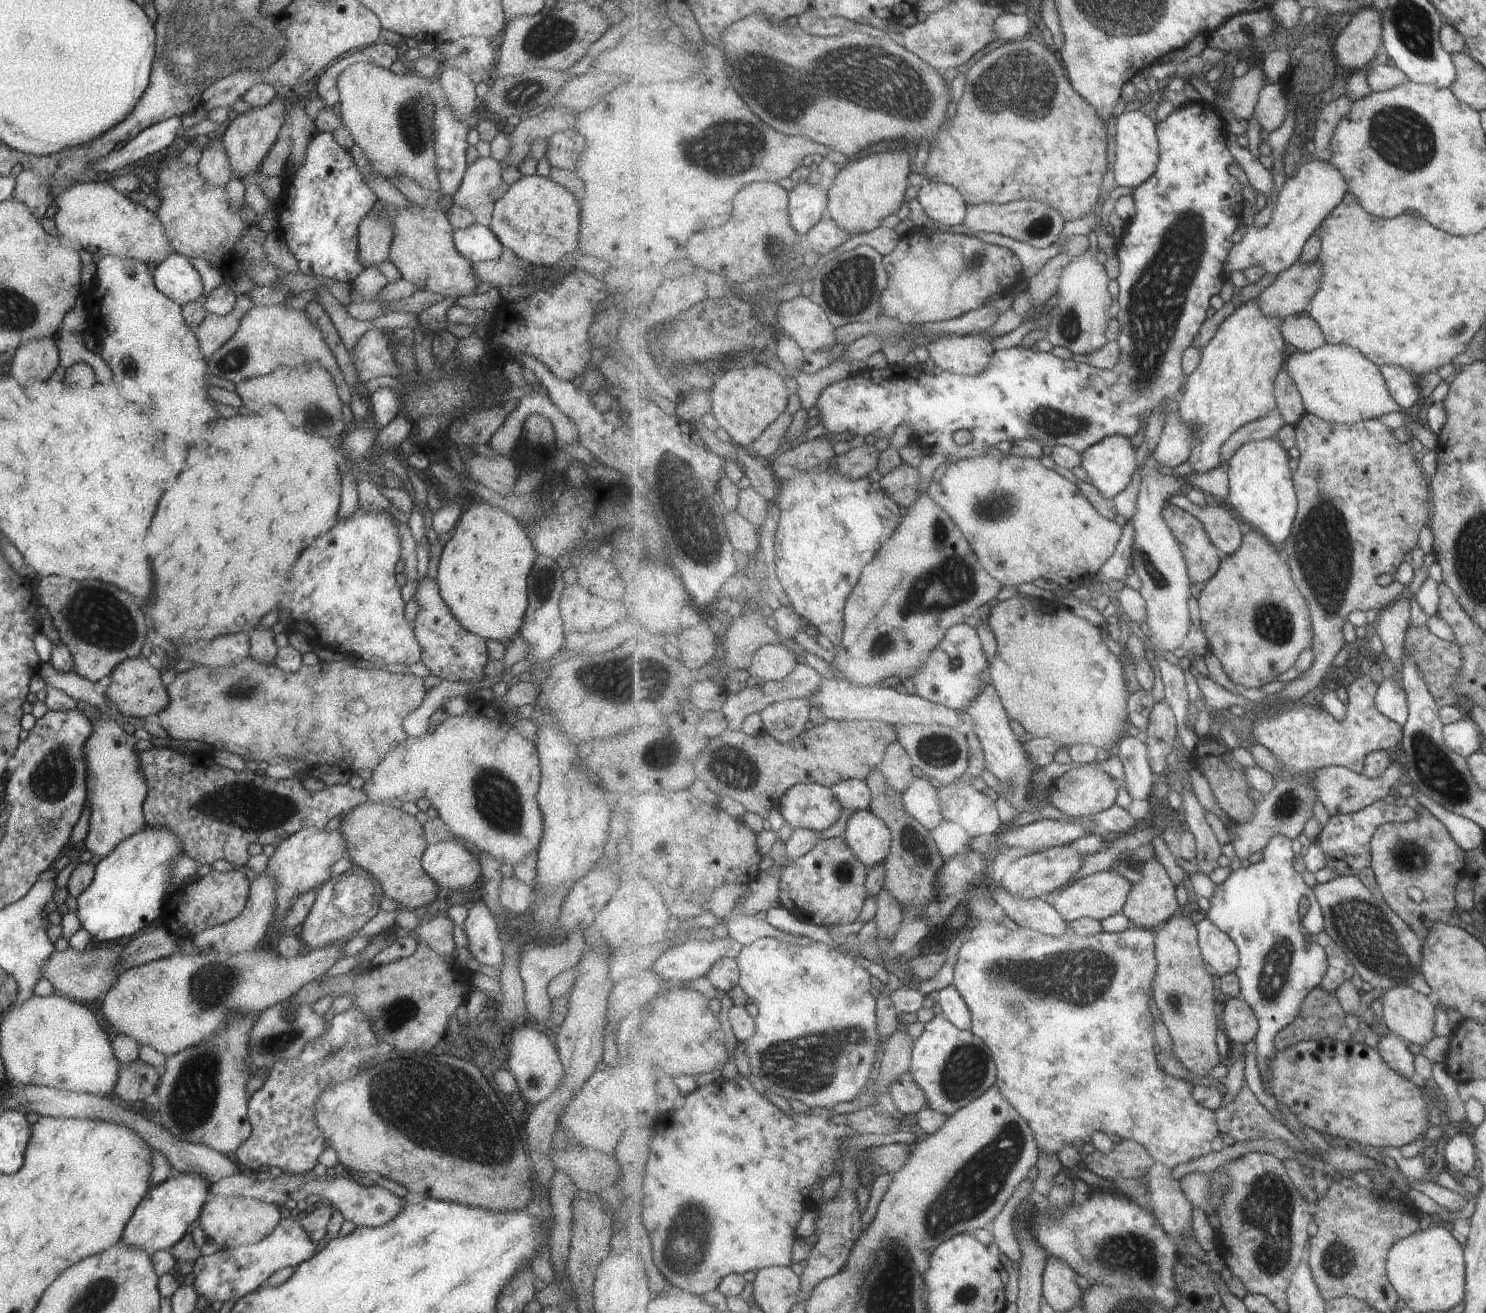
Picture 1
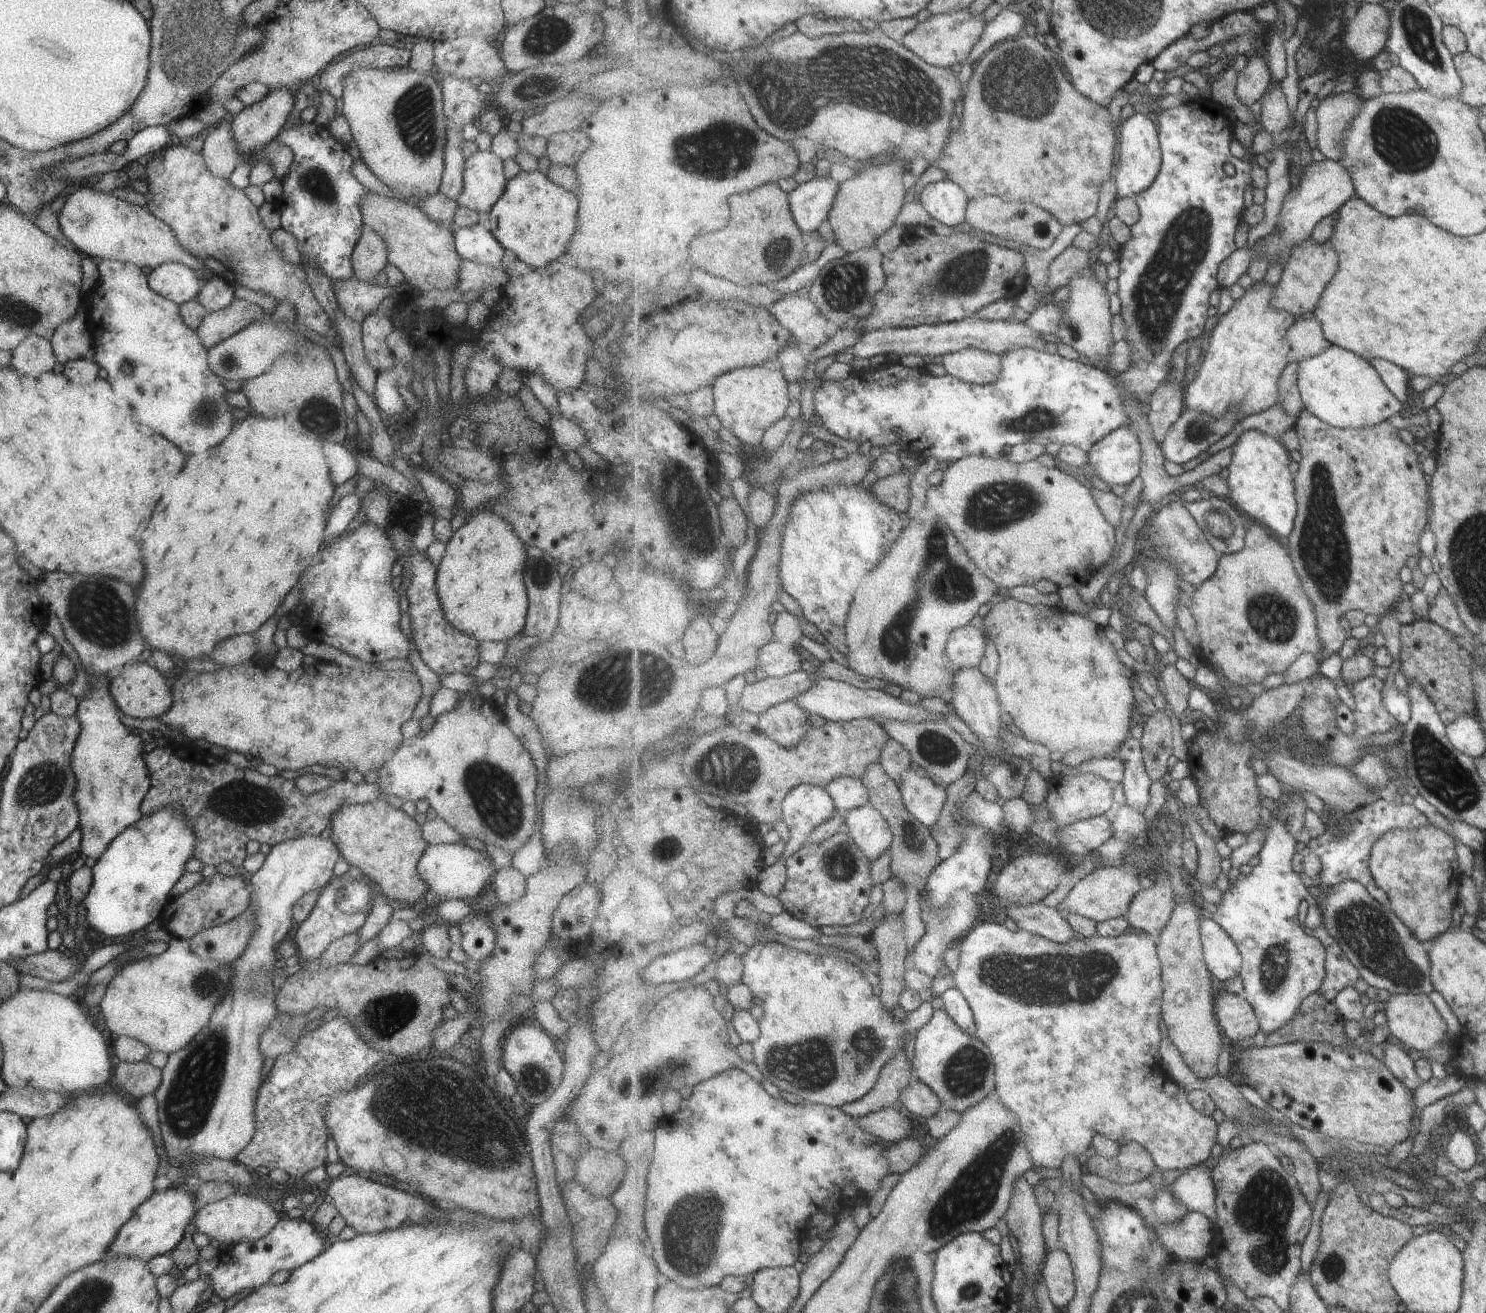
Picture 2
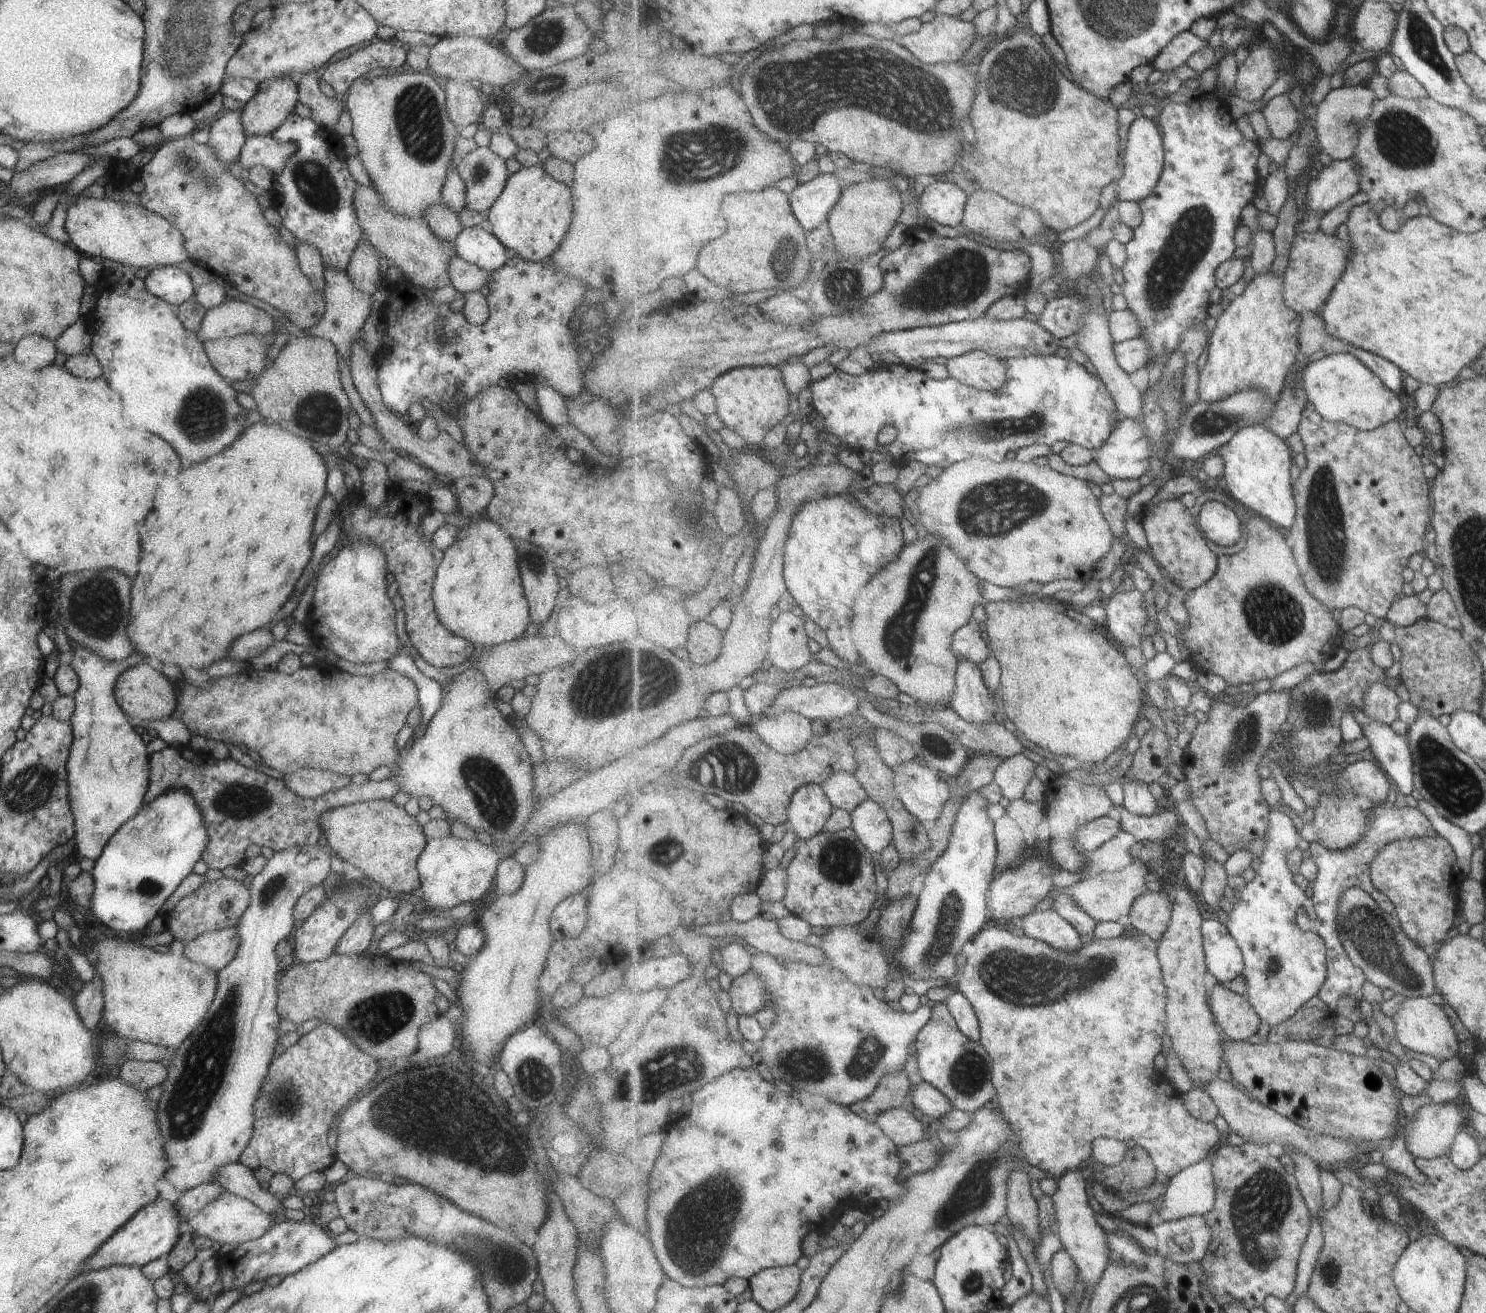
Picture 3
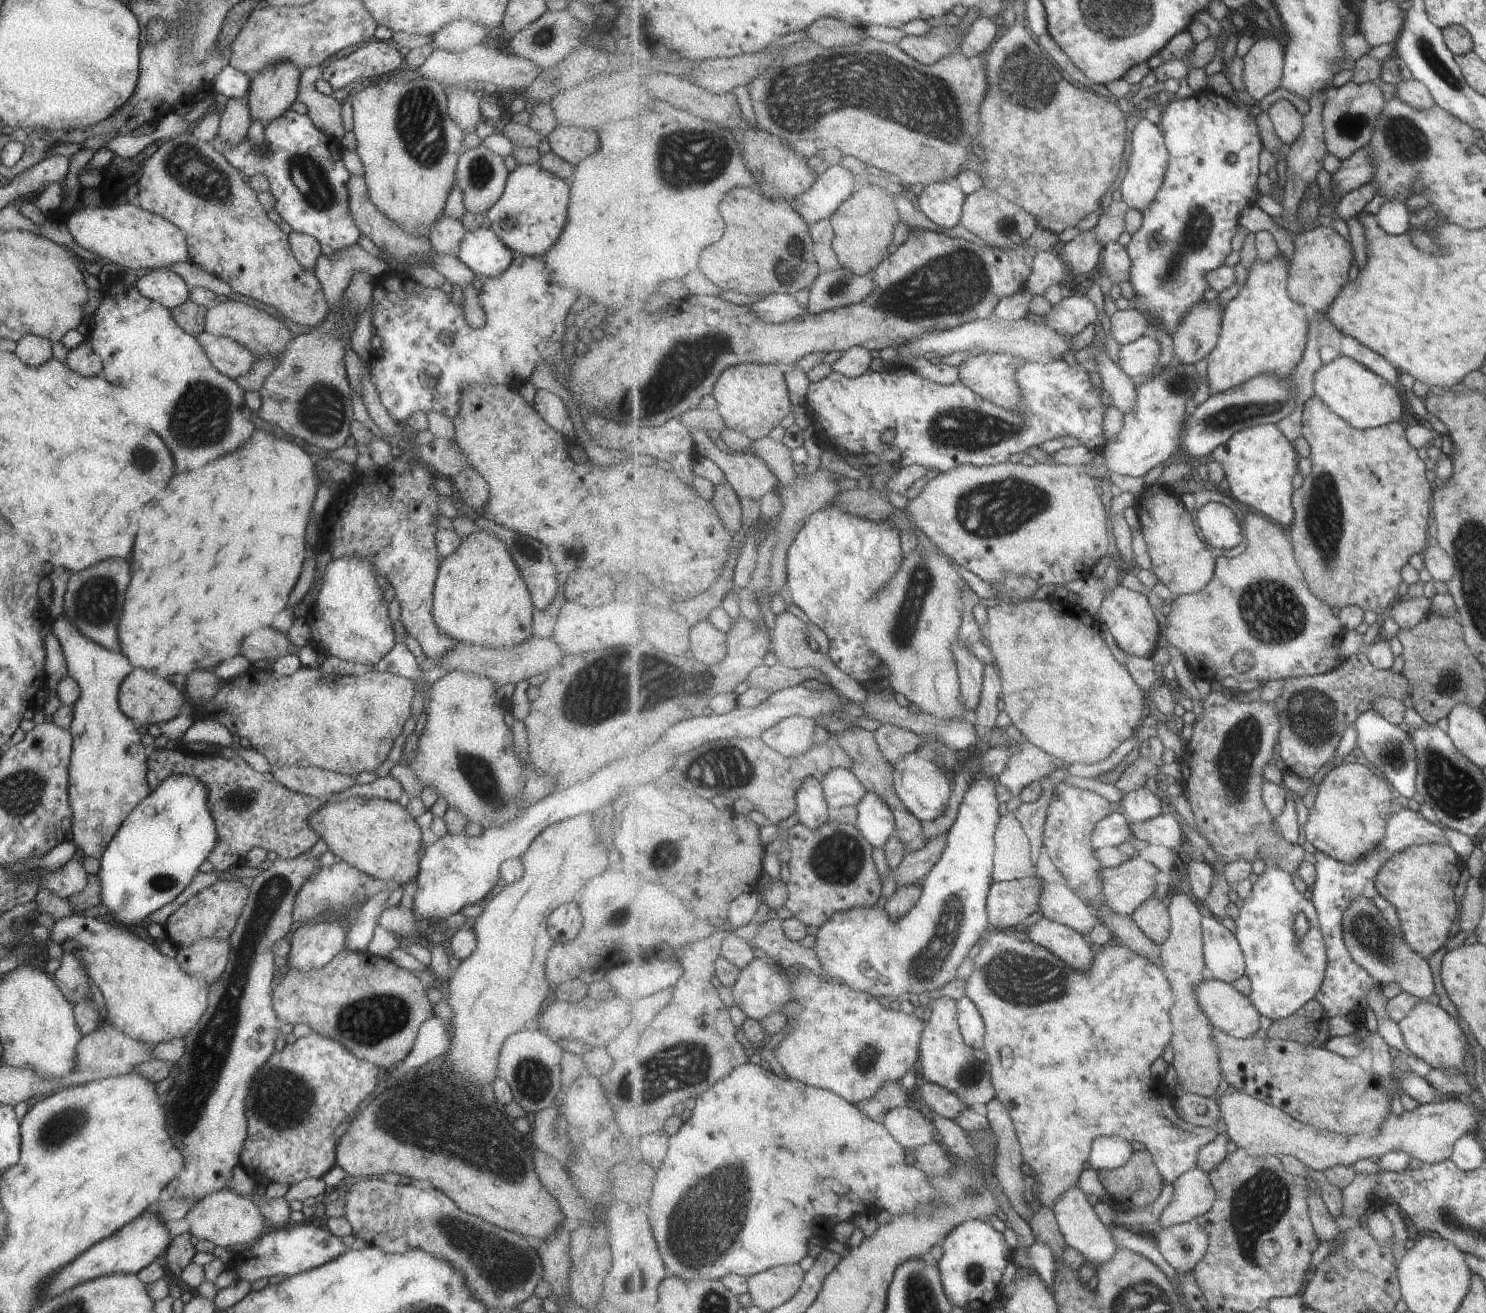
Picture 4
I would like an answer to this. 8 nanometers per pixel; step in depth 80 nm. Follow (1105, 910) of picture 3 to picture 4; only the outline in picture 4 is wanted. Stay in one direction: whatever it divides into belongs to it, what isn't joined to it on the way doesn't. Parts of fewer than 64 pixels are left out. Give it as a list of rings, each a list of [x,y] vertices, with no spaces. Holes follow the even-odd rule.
[[[1134,854],[1117,868],[1101,871],[1105,904],[1118,915],[1132,914],[1157,892],[1157,876],[1161,869],[1145,857]]]

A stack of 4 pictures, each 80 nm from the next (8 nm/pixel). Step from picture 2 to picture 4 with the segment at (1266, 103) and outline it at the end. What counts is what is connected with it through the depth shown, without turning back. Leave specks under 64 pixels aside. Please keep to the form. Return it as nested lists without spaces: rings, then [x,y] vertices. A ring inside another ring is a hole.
[[[1286,99],[1273,103],[1268,109],[1268,113],[1273,121],[1277,136],[1287,146],[1291,146],[1303,132],[1304,116],[1299,114],[1299,110]]]

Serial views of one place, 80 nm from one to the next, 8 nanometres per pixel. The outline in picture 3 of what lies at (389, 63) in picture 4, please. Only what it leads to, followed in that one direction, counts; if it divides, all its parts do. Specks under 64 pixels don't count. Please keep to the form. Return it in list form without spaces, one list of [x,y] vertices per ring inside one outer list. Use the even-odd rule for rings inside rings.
[[[393,40],[373,42],[339,61],[325,67],[320,80],[326,82],[339,98],[348,90],[351,82],[373,68],[386,68],[392,71],[401,66],[406,59],[406,52],[401,44]]]

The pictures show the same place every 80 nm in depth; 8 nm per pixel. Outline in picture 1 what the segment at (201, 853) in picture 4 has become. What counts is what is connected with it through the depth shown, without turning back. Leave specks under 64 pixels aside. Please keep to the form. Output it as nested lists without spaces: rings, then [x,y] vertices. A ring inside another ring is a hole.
[[[143,825],[141,830],[122,838],[113,850],[94,866],[89,886],[76,898],[79,924],[97,940],[115,940],[121,936],[131,936],[137,930],[146,930],[155,921],[162,909],[165,889],[170,882],[170,859],[182,854],[177,835],[165,825]]]

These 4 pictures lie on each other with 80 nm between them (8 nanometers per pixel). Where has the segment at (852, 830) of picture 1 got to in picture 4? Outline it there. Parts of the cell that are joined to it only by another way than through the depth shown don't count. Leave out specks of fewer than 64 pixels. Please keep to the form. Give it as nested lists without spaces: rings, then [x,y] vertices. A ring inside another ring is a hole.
[[[869,790],[856,807],[858,810],[857,828],[865,835],[865,838],[868,838],[873,847],[883,849],[886,842],[896,834],[896,818],[891,807],[878,792]]]

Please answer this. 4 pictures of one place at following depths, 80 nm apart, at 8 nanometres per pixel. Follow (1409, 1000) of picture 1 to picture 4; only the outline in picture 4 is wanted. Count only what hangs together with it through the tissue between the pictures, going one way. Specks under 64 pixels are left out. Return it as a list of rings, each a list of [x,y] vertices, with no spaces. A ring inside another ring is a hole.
[[[1419,1003],[1407,1018],[1400,1020],[1400,1031],[1406,1042],[1407,1053],[1418,1056],[1427,1066],[1446,1072],[1446,1082],[1453,1084],[1453,1080],[1466,1080],[1465,1073],[1465,1052],[1469,1051],[1461,1030],[1453,1022],[1449,1014],[1445,1014],[1439,1005]]]

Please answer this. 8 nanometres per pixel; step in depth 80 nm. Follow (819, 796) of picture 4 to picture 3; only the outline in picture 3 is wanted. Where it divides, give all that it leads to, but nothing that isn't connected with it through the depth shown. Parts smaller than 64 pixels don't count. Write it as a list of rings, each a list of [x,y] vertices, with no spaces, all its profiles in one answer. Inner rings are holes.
[[[822,785],[802,786],[793,795],[789,809],[789,826],[795,839],[813,838],[824,830],[834,806]]]

